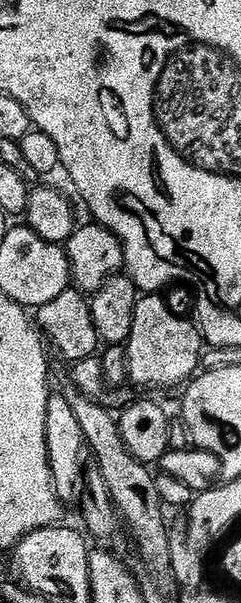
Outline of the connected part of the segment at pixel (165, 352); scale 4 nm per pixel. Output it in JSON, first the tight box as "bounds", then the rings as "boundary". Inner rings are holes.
{"bounds":[125,293,205,388],"boundary":[[[147,293],[136,302],[133,313],[133,329],[127,338],[125,350],[127,352],[127,377],[139,387],[179,387],[182,388],[200,370],[199,358],[203,355],[205,340],[200,328],[194,322],[174,315],[167,308],[167,303],[155,293]]]}

